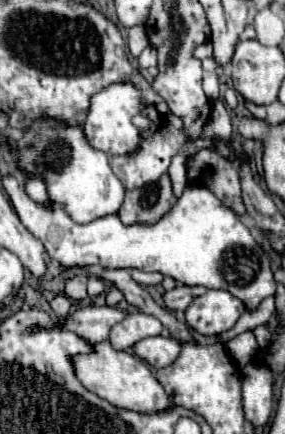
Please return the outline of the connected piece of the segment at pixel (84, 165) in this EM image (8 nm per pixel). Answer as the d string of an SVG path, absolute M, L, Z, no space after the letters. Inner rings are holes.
M37 122L33 130L25 130L23 138L17 140L17 164L21 170L41 170L49 178L49 198L61 202L75 222L85 224L107 214L117 214L123 206L125 188L111 172L109 156L93 150L85 142L81 128L69 130L69 126L57 122Z

